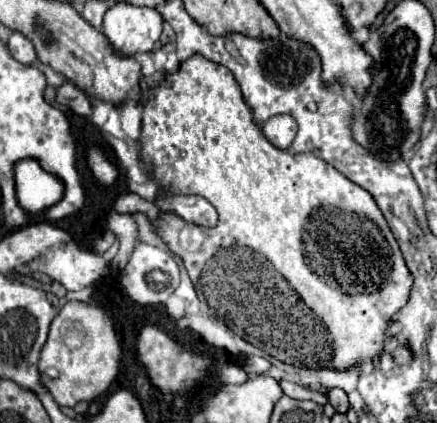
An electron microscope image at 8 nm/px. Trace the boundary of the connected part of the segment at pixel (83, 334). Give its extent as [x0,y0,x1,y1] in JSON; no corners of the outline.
[37,301,121,407]

